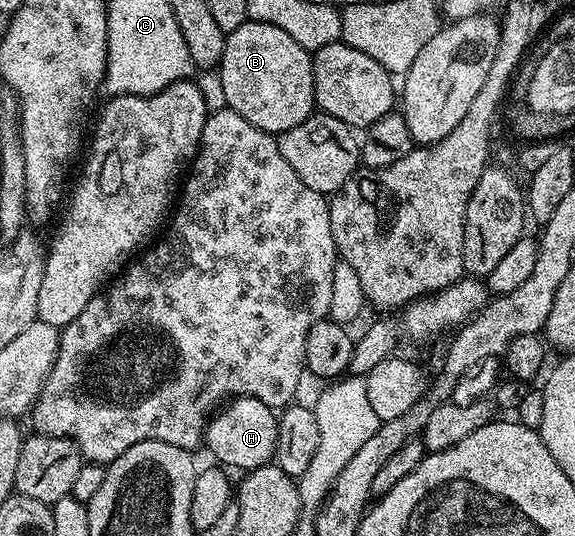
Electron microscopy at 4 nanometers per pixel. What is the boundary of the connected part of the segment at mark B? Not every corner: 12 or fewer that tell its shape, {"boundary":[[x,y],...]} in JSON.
{"boundary":[[251,20],[224,39],[227,109],[278,136],[317,109],[312,54]]}

